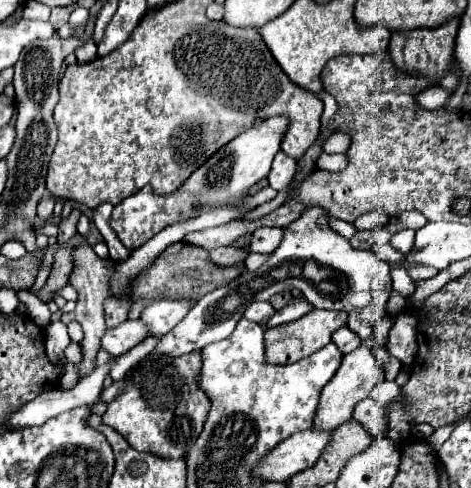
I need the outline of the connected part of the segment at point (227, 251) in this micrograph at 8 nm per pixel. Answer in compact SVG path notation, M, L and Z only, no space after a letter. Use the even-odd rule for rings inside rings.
M227 245L227 247L217 247L211 251L211 259L215 259L217 265L237 265L239 261L245 261L245 257L249 255L247 249L243 247L235 247L235 245Z

